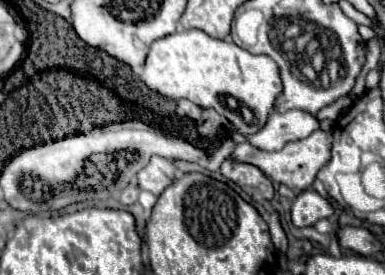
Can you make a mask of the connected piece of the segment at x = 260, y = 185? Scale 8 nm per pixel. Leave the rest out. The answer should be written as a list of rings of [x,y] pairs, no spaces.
[[[226,158],[220,172],[226,178],[234,180],[256,202],[272,200],[272,196],[274,196],[274,186],[272,186],[270,178],[266,178],[264,172],[252,164],[244,164],[244,162],[236,162],[234,158]]]

